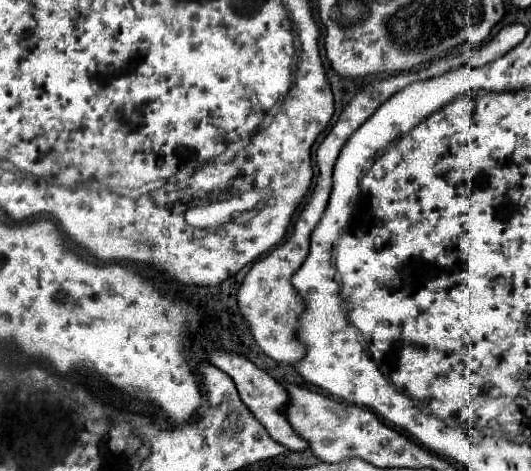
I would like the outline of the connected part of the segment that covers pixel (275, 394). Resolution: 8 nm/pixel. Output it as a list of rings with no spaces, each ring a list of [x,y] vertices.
[[[215,350],[209,354],[209,360],[213,366],[217,366],[219,370],[223,370],[225,374],[231,376],[231,380],[235,382],[237,390],[239,390],[239,396],[243,400],[243,404],[255,414],[255,418],[267,428],[269,436],[275,438],[275,442],[283,444],[285,448],[293,450],[293,452],[301,452],[301,450],[307,450],[309,444],[307,440],[303,440],[299,434],[295,434],[295,430],[291,428],[291,424],[287,422],[285,418],[285,408],[289,406],[289,394],[287,390],[277,382],[273,380],[267,372],[259,370],[253,362],[249,362],[245,356],[237,356],[237,354],[227,354],[227,352],[221,352],[221,350]]]

